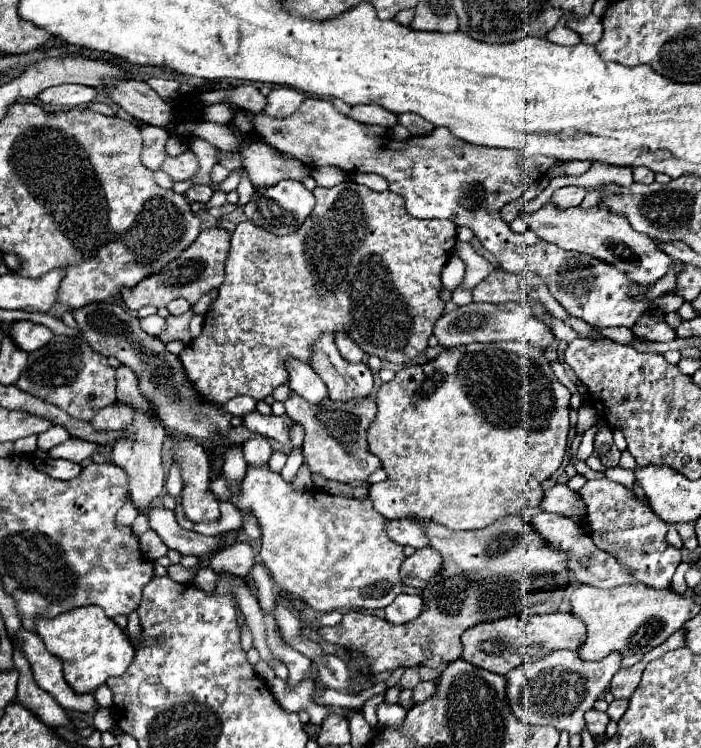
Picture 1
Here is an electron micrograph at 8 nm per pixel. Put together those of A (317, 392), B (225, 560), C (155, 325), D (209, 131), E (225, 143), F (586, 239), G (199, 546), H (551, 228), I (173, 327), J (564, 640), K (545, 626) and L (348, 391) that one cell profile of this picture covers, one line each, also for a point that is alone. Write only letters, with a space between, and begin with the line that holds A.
A
B
C
D E
F H
G
I
J K
L

